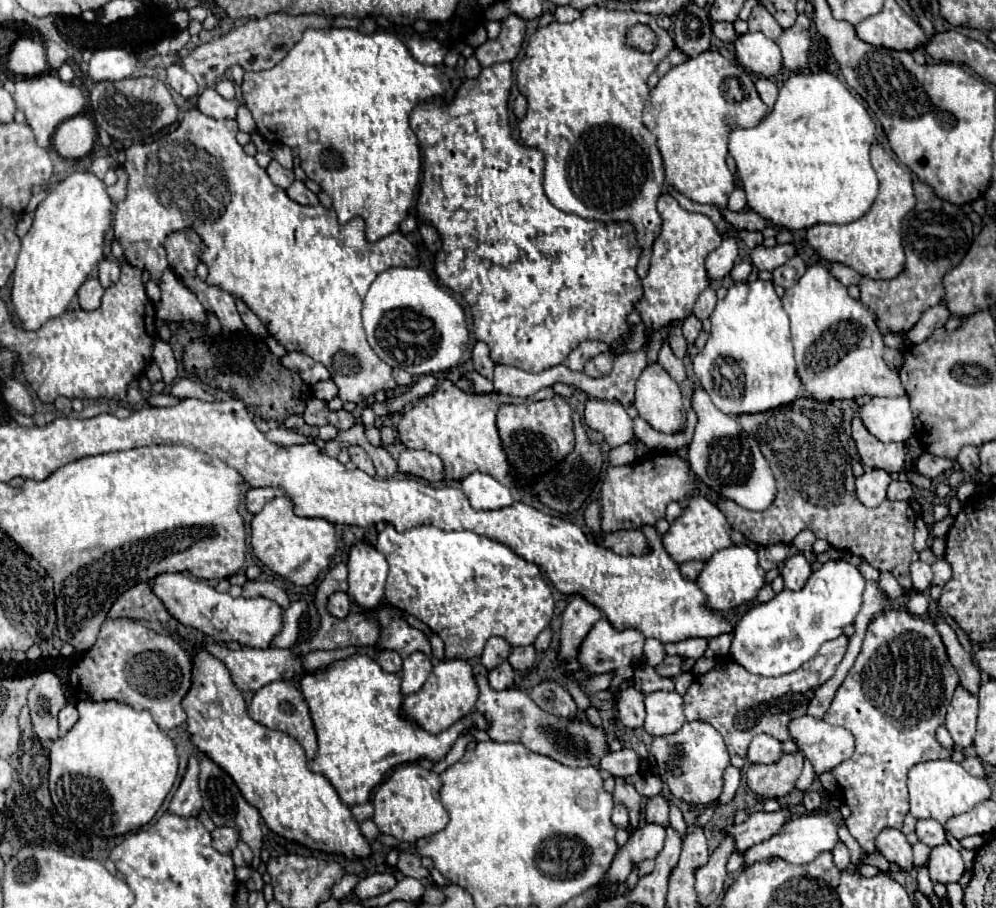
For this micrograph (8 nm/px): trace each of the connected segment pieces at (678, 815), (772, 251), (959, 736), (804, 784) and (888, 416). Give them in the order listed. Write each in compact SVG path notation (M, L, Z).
M669 800L668 804L670 808L669 824L679 833L680 838L683 841L687 831L687 825L684 821L682 812L673 801Z
M792 243L776 245L776 247L758 245L750 251L750 259L752 259L752 265L756 265L760 271L762 269L774 271L776 267L784 265L790 257L794 257L794 253L796 253L796 245L792 245Z
M962 685L956 687L946 715L946 727L958 747L970 747L976 733L978 695L972 695Z
M806 759L806 763L804 763L804 771L802 771L802 775L800 775L800 779L796 782L796 789L801 792L806 792L810 789L812 783L814 781L814 767L812 767L812 763Z
M872 397L860 407L860 419L868 431L884 441L908 441L914 435L914 415L906 397Z

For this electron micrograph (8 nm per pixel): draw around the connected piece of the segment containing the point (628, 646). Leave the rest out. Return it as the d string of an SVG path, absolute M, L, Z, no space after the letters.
M604 617L592 627L592 631L588 633L588 637L584 639L580 653L578 653L578 661L584 665L584 671L588 675L592 673L606 673L606 671L616 671L614 679L612 679L612 687L618 687L626 677L632 677L634 669L632 669L632 661L642 657L642 645L644 645L646 637L636 631L636 629L626 629L626 631L616 631Z

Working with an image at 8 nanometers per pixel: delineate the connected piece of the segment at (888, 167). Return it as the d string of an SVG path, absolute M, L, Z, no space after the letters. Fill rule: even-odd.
M874 143L870 149L872 167L878 175L878 195L864 217L848 225L812 225L806 233L808 245L826 261L842 263L870 279L892 279L904 269L904 251L900 245L900 223L902 217L914 207L916 199L912 193L912 177L907 167L901 167L892 151Z

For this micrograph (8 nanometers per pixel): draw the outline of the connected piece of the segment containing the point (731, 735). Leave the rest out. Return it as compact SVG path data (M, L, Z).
M840 635L834 641L826 641L816 657L804 663L804 667L780 677L752 675L732 659L722 661L712 671L696 677L688 687L684 693L684 715L688 721L700 719L714 725L724 737L730 755L746 757L748 745L758 733L768 733L778 741L788 741L792 739L788 733L788 723L806 713L806 707L814 697L814 689L834 675L838 663L846 653L846 647L846 635Z

